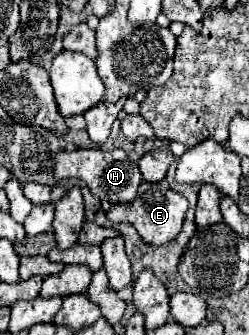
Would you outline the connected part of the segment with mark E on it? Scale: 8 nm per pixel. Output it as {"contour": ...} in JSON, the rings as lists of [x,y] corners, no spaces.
{"contour":[[[141,182],[135,200],[131,200],[127,204],[113,204],[107,210],[107,218],[111,222],[131,222],[147,244],[159,246],[159,244],[173,240],[181,232],[185,212],[187,212],[187,198],[185,196],[177,194],[171,188],[163,190],[163,186],[159,182]]]}

